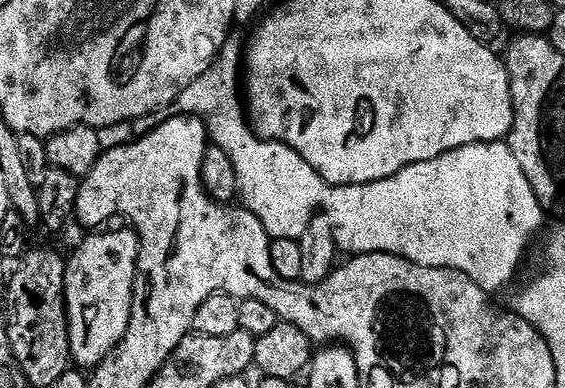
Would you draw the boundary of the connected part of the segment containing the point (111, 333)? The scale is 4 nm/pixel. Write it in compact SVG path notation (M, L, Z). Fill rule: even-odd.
M125 229L91 233L66 263L66 315L75 367L99 366L118 347L130 323L138 272L138 236L133 229Z

